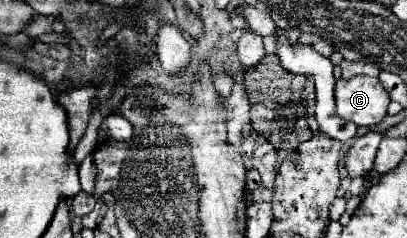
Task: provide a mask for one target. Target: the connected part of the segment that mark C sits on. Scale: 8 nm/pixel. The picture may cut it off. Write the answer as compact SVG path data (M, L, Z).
M357 75L335 85L337 115L355 125L377 125L387 115L389 95L377 77Z

